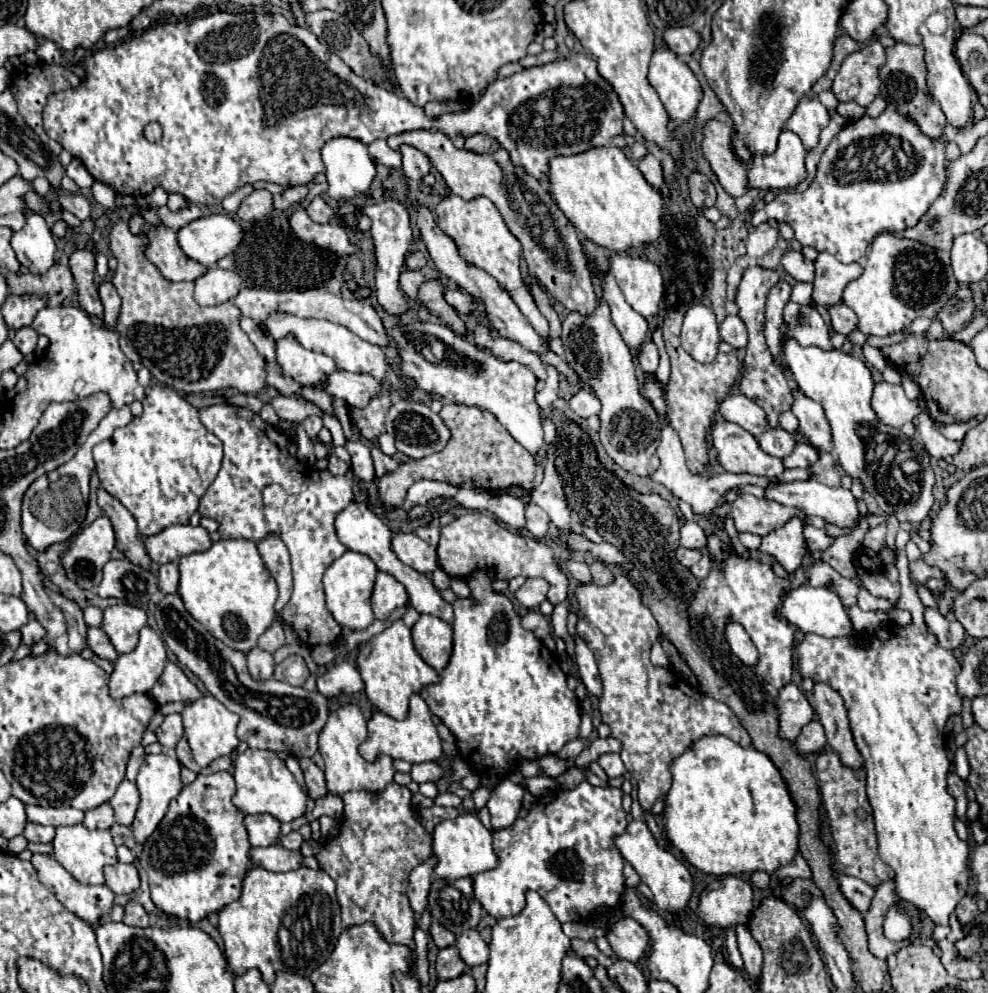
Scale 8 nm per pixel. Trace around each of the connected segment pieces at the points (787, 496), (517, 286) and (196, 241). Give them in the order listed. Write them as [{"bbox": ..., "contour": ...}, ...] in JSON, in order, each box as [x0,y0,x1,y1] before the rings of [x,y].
[{"bbox":[765,480,859,526],"contour":[[[777,480],[765,488],[765,498],[775,500],[785,506],[797,506],[809,516],[821,516],[827,522],[837,524],[837,526],[857,526],[857,516],[859,516],[857,502],[851,490],[841,488],[841,486],[825,486],[817,480],[805,480],[805,482],[779,482]]]},{"bbox":[437,194,549,346],"contour":[[[449,194],[447,198],[443,198],[437,208],[437,224],[439,228],[455,240],[461,256],[475,264],[477,268],[483,268],[485,272],[489,272],[513,298],[513,302],[521,304],[523,308],[519,308],[523,312],[523,316],[527,318],[527,322],[533,326],[533,330],[543,338],[543,344],[547,346],[549,342],[549,324],[547,318],[539,312],[539,308],[533,302],[533,296],[527,292],[525,284],[521,282],[521,272],[519,272],[519,262],[521,262],[521,244],[519,240],[509,232],[509,228],[505,226],[499,210],[495,208],[495,204],[487,198],[475,198],[475,200],[463,200],[455,194]]]},{"bbox":[177,214,243,266],"contour":[[[213,214],[213,216],[203,216],[203,218],[197,218],[193,220],[191,224],[183,226],[179,232],[177,232],[177,240],[179,240],[179,246],[181,250],[191,258],[191,260],[197,260],[199,264],[203,266],[215,266],[221,258],[229,256],[235,252],[235,248],[239,246],[243,238],[243,228],[241,224],[229,216],[229,214]]]}]

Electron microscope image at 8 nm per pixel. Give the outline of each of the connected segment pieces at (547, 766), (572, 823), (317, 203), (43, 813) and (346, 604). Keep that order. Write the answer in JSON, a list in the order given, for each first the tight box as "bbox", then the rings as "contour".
[{"bbox":[539,756,565,778],"contour":[[[543,756],[543,758],[539,760],[539,764],[541,764],[543,772],[545,772],[547,776],[551,776],[551,778],[557,778],[559,774],[565,772],[565,762],[559,760],[557,756]]]},{"bbox":[473,780,627,922],"contour":[[[587,780],[577,784],[569,792],[555,792],[539,798],[529,810],[527,818],[517,818],[509,828],[493,832],[493,848],[499,856],[495,870],[485,870],[473,878],[475,898],[493,918],[517,916],[525,908],[525,892],[535,890],[547,900],[559,922],[581,922],[581,914],[593,914],[599,908],[615,908],[625,890],[623,878],[623,856],[615,848],[613,840],[625,834],[627,818],[621,808],[623,792],[619,788],[593,786]]]},{"bbox":[307,196,333,224],"contour":[[[315,196],[309,206],[307,206],[307,214],[311,220],[319,222],[319,224],[325,224],[325,222],[331,222],[333,218],[333,210],[325,204],[325,200],[321,196]]]},{"bbox":[27,806,83,826],"contour":[[[27,806],[27,818],[37,824],[51,824],[51,826],[73,826],[83,822],[83,812],[77,808],[39,808]]]},{"bbox":[323,550,377,630],"contour":[[[347,550],[341,558],[337,558],[325,572],[323,576],[323,586],[325,586],[325,598],[327,598],[327,608],[333,614],[333,618],[343,626],[351,630],[363,630],[367,628],[375,618],[371,610],[371,594],[377,578],[377,566],[369,556],[363,556],[359,552]]]}]

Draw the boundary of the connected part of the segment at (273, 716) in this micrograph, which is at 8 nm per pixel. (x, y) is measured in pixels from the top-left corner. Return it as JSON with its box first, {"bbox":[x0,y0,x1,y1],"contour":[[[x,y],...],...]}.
{"bbox":[155,594,329,758],"contour":[[[167,594],[157,604],[155,620],[167,648],[177,656],[177,660],[187,666],[205,688],[231,712],[241,716],[237,736],[247,742],[249,748],[285,752],[297,758],[313,758],[319,750],[317,740],[327,724],[329,704],[319,692],[307,692],[299,686],[289,686],[277,680],[257,682],[247,672],[245,654],[227,648],[223,642],[215,640],[183,606],[179,594]]]}

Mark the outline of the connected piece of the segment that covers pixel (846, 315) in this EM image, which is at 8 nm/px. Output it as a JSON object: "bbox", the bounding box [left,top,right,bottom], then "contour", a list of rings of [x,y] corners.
{"bbox":[829,304,859,336],"contour":[[[845,304],[829,308],[829,314],[831,314],[831,324],[833,324],[835,332],[839,332],[843,336],[849,336],[851,332],[859,330],[859,326],[857,326],[859,320],[857,320],[855,312],[851,312],[851,308],[847,308]]]}

